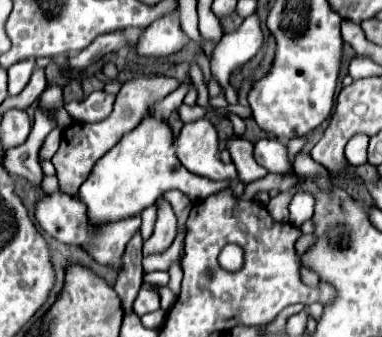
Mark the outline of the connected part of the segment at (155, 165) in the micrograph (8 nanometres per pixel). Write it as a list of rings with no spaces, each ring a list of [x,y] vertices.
[[[153,110],[147,112],[147,116],[141,120],[141,124],[135,130],[125,134],[115,144],[115,148],[109,150],[109,154],[97,160],[89,178],[79,188],[77,196],[87,204],[89,220],[93,224],[99,224],[99,222],[113,222],[113,220],[137,216],[147,206],[153,206],[163,192],[173,188],[185,192],[193,202],[201,202],[213,192],[225,190],[229,186],[225,182],[209,182],[205,178],[187,172],[175,156],[173,142],[175,136],[169,122],[155,118]]]

